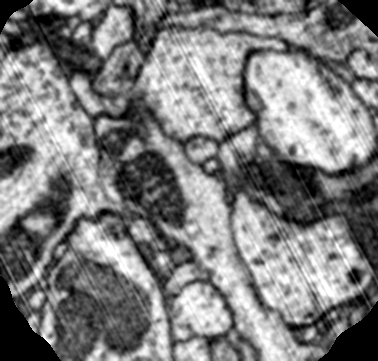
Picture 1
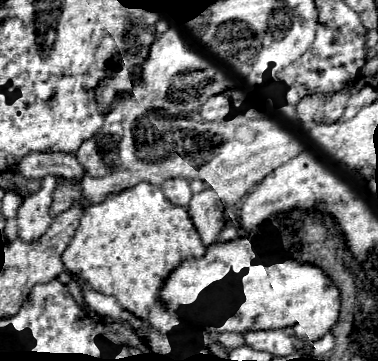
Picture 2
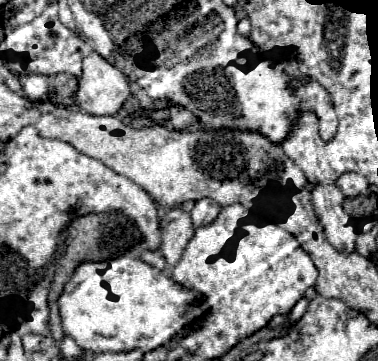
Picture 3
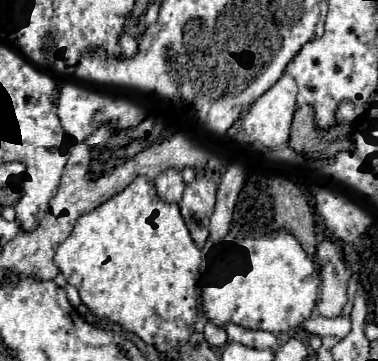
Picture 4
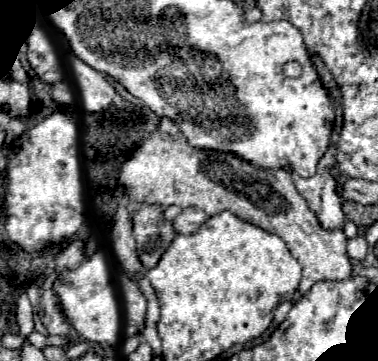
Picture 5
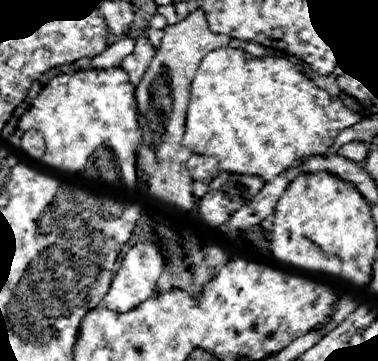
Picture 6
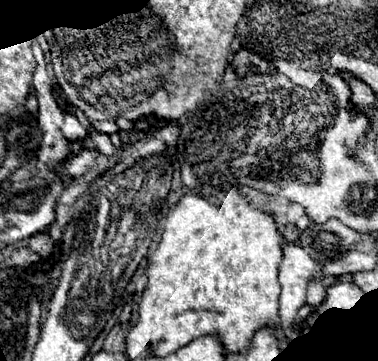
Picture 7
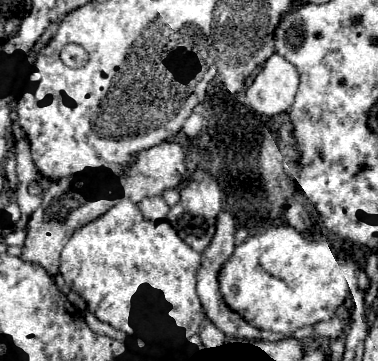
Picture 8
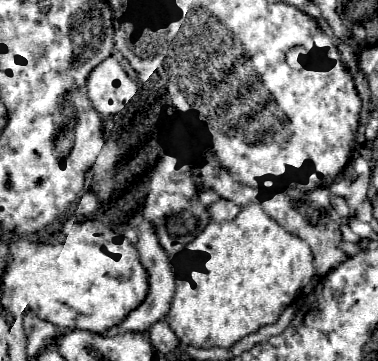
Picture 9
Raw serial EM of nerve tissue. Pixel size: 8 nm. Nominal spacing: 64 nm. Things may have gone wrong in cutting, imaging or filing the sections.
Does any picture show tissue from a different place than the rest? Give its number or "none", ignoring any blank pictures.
7

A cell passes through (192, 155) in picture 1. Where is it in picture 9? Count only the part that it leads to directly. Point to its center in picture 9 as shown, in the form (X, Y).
(221, 211)

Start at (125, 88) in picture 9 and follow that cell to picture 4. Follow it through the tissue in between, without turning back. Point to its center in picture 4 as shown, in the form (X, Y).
(270, 118)

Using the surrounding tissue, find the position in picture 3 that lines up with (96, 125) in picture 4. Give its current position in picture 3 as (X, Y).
(306, 147)

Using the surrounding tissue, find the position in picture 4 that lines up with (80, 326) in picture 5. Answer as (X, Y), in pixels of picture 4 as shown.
(308, 312)

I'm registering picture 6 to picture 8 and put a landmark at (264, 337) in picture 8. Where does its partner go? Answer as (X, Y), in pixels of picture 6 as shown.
(371, 201)

